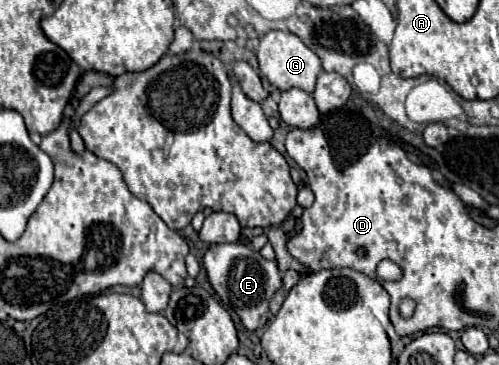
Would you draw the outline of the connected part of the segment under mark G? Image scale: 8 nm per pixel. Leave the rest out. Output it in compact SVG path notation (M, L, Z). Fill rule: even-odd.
M272 30L260 38L260 46L256 50L258 62L260 62L260 72L268 78L268 82L278 88L278 90L290 90L290 88L300 88L308 94L314 92L316 78L322 72L322 62L320 58L292 32L282 32L282 30Z

